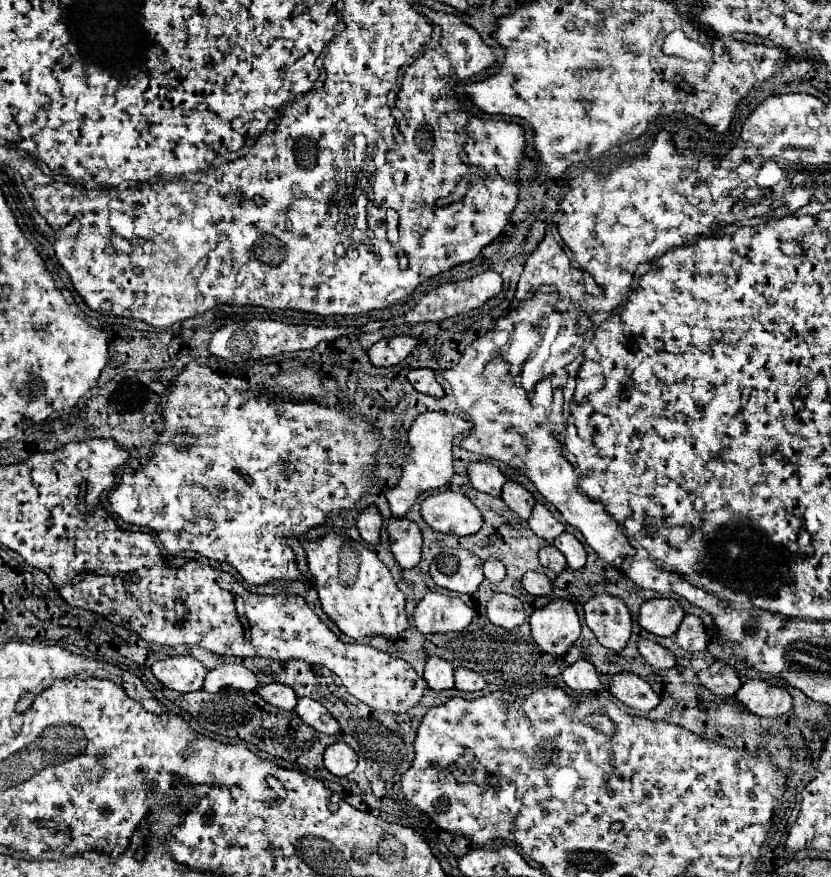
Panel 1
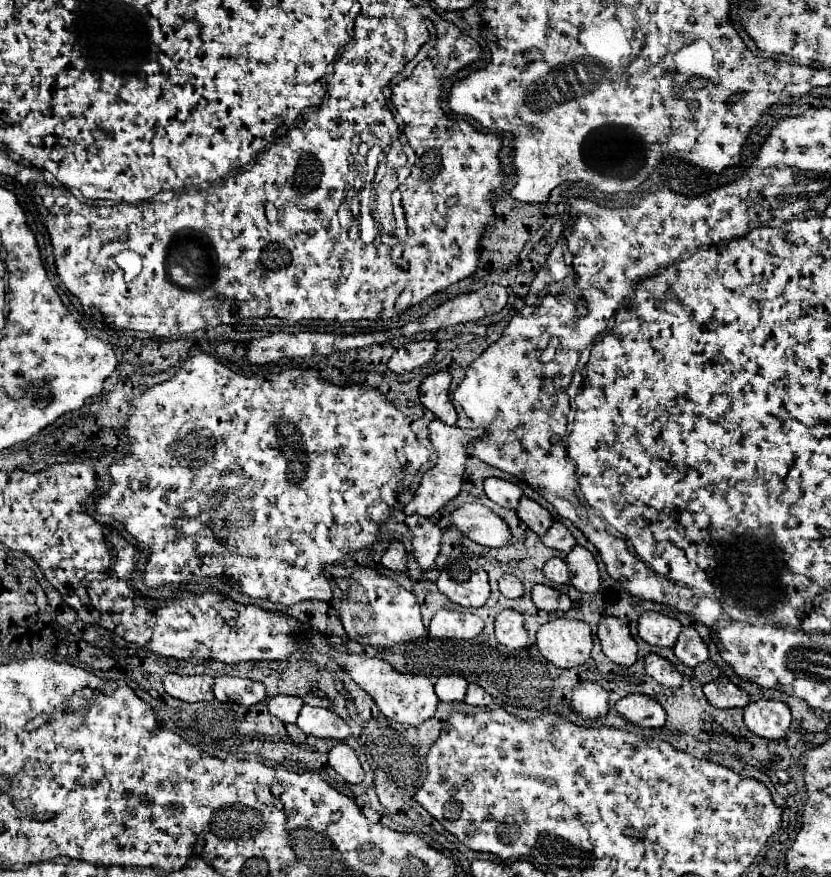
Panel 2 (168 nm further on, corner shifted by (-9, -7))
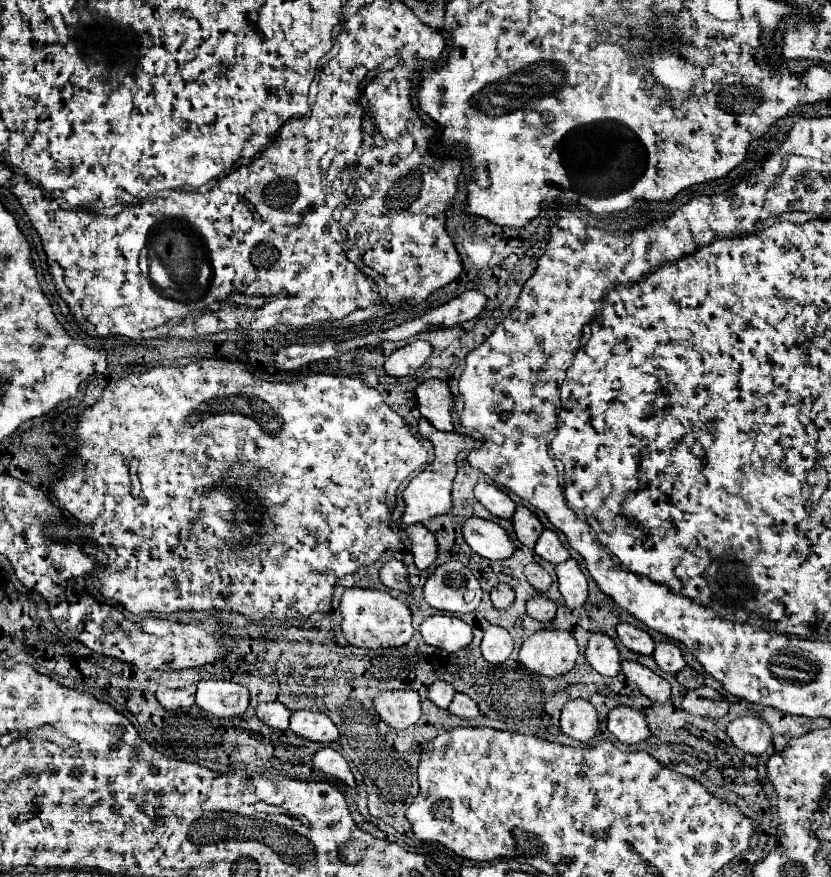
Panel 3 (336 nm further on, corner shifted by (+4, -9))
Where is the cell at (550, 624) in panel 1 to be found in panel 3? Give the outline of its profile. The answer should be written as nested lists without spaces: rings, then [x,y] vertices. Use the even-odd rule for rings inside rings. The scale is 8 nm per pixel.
[[[539,630],[525,638],[519,656],[525,668],[555,678],[573,670],[577,660],[577,642],[571,632]]]

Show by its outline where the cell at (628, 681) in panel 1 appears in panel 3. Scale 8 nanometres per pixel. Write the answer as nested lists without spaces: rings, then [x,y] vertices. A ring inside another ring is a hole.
[[[619,706],[607,718],[607,730],[621,744],[639,744],[649,738],[649,728],[643,714],[635,708]]]

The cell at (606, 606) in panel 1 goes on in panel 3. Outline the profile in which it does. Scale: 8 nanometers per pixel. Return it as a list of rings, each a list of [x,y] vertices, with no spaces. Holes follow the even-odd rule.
[[[593,634],[585,658],[591,664],[593,670],[597,670],[601,676],[617,676],[621,670],[621,658],[615,642],[607,634]]]

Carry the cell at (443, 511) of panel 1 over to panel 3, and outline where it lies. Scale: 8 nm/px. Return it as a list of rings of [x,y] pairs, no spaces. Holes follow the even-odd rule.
[[[467,518],[463,536],[473,552],[489,560],[507,560],[515,552],[509,534],[499,524],[483,518]]]

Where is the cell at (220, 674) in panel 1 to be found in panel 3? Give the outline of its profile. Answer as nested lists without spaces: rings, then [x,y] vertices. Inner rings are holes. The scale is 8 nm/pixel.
[[[205,680],[197,684],[197,706],[211,716],[241,716],[249,706],[249,692],[235,682]]]

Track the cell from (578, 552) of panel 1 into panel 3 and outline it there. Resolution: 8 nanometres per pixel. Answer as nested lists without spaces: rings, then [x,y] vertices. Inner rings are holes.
[[[567,560],[555,566],[559,578],[559,592],[569,608],[579,608],[587,600],[587,578],[579,570],[577,560]]]

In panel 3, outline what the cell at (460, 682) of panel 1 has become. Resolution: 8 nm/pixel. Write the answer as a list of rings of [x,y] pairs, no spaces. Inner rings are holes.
[[[459,692],[455,694],[455,698],[453,698],[451,706],[449,706],[449,712],[455,714],[455,716],[459,716],[459,718],[469,718],[469,720],[479,716],[477,704],[467,694],[459,694]]]

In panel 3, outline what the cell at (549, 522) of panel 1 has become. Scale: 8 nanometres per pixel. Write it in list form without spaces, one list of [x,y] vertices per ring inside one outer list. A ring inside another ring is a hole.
[[[543,530],[541,538],[535,544],[535,552],[543,560],[547,560],[551,564],[561,564],[561,562],[565,562],[565,560],[571,558],[569,552],[563,548],[563,544],[559,542],[559,538],[557,538],[557,534],[553,530]]]

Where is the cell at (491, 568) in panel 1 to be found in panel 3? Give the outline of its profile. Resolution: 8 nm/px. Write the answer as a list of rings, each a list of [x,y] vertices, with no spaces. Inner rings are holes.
[[[497,584],[497,586],[491,590],[491,602],[493,602],[493,606],[499,608],[499,610],[509,608],[509,606],[513,604],[513,600],[515,600],[515,592],[513,592],[511,586],[507,586],[507,584]]]

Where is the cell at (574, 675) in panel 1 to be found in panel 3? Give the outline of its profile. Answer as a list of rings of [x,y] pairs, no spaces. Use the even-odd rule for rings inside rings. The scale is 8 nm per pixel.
[[[571,700],[561,710],[561,732],[573,740],[589,742],[599,728],[599,716],[587,700]]]

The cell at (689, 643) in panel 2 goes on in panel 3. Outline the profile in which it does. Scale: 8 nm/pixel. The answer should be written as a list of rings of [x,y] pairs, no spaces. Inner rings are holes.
[[[659,642],[655,646],[653,660],[657,662],[659,670],[663,670],[667,674],[677,674],[679,670],[685,668],[683,654],[681,654],[681,650],[673,642]]]

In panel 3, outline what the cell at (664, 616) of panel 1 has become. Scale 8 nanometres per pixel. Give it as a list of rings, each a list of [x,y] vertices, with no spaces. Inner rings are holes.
[[[627,622],[617,626],[617,636],[625,648],[629,648],[637,654],[651,654],[655,648],[655,640],[645,630],[641,630],[633,624],[627,624]]]

